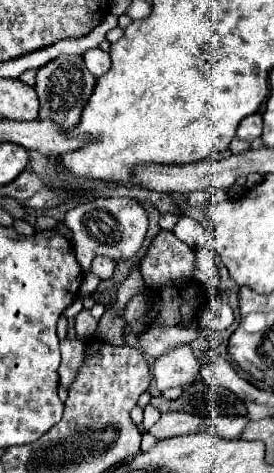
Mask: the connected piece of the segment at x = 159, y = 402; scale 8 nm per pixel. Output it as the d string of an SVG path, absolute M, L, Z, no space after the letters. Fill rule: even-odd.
M203 379L187 387L179 399L169 401L165 397L153 397L151 405L155 405L161 413L187 411L187 413L203 415L203 417L217 417L217 415L247 417L247 409L241 399L237 399L227 389L205 383Z

